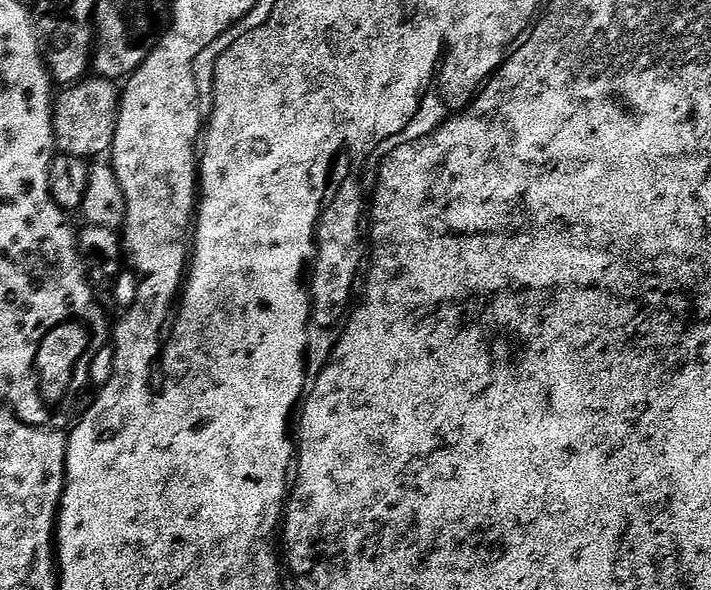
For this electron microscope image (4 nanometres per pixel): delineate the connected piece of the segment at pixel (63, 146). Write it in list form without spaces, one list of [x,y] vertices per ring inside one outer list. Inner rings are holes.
[[[85,78],[79,84],[65,87],[55,97],[52,106],[52,125],[56,135],[56,147],[66,156],[100,158],[111,153],[116,137],[120,113],[121,89],[111,80]],[[96,156],[96,157],[92,157]]]

